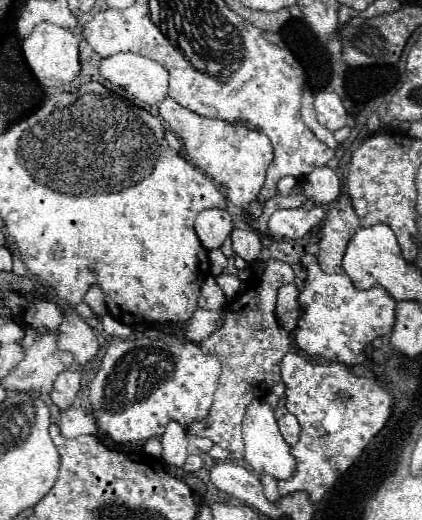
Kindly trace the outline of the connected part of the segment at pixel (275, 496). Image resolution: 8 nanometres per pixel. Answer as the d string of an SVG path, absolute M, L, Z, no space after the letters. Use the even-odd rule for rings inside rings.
M260 475L260 481L264 485L264 495L268 497L268 501L278 501L280 499L280 493L276 489L276 479L274 477L268 477L268 475Z

